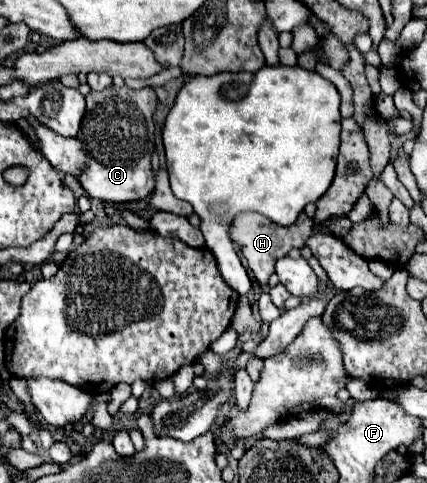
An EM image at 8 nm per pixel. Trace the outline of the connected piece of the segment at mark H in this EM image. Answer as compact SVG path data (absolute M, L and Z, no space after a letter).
M242 212L238 214L232 224L230 224L230 240L238 246L242 246L242 256L246 258L250 270L254 272L256 280L260 284L266 284L270 274L274 272L274 262L284 256L286 252L290 252L292 248L296 246L304 246L306 240L312 236L312 226L314 226L314 220L308 218L304 212L298 216L298 220L292 224L292 226L278 226L274 224L272 220L268 220L266 216L262 214L256 214L256 212Z

